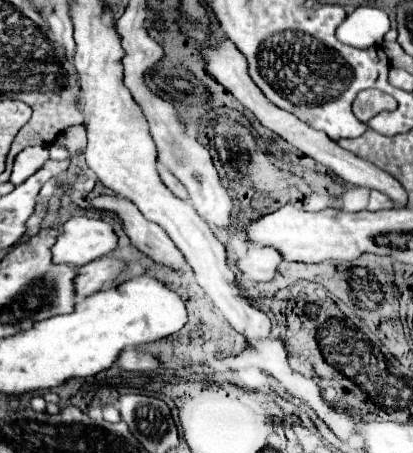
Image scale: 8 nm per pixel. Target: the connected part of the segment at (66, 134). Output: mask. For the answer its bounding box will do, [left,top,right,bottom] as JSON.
[52,125,86,157]

